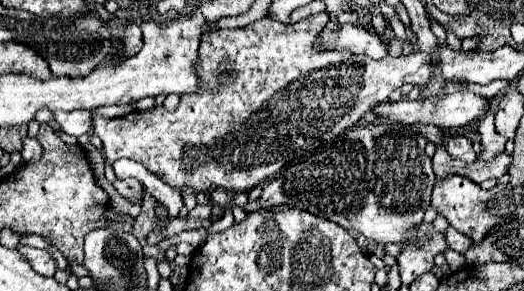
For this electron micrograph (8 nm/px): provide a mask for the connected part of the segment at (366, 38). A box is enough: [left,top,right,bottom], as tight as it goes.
[322,19,390,59]

